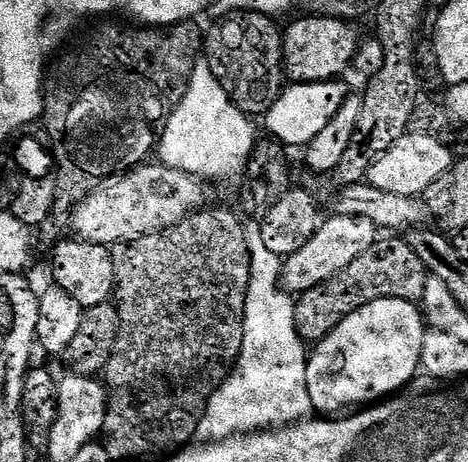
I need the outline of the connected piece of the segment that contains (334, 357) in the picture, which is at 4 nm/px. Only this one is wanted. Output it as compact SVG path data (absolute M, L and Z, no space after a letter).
M402 296L381 298L349 314L327 338L313 347L309 355L308 360L314 366L309 362L307 364L307 386L308 392L314 390L311 398L315 411L326 406L326 416L334 416L334 406L342 408L342 402L350 402L354 408L362 408L401 391L405 387L402 385L420 370L418 337L422 334L422 322L424 318L419 307L414 307L410 300Z

